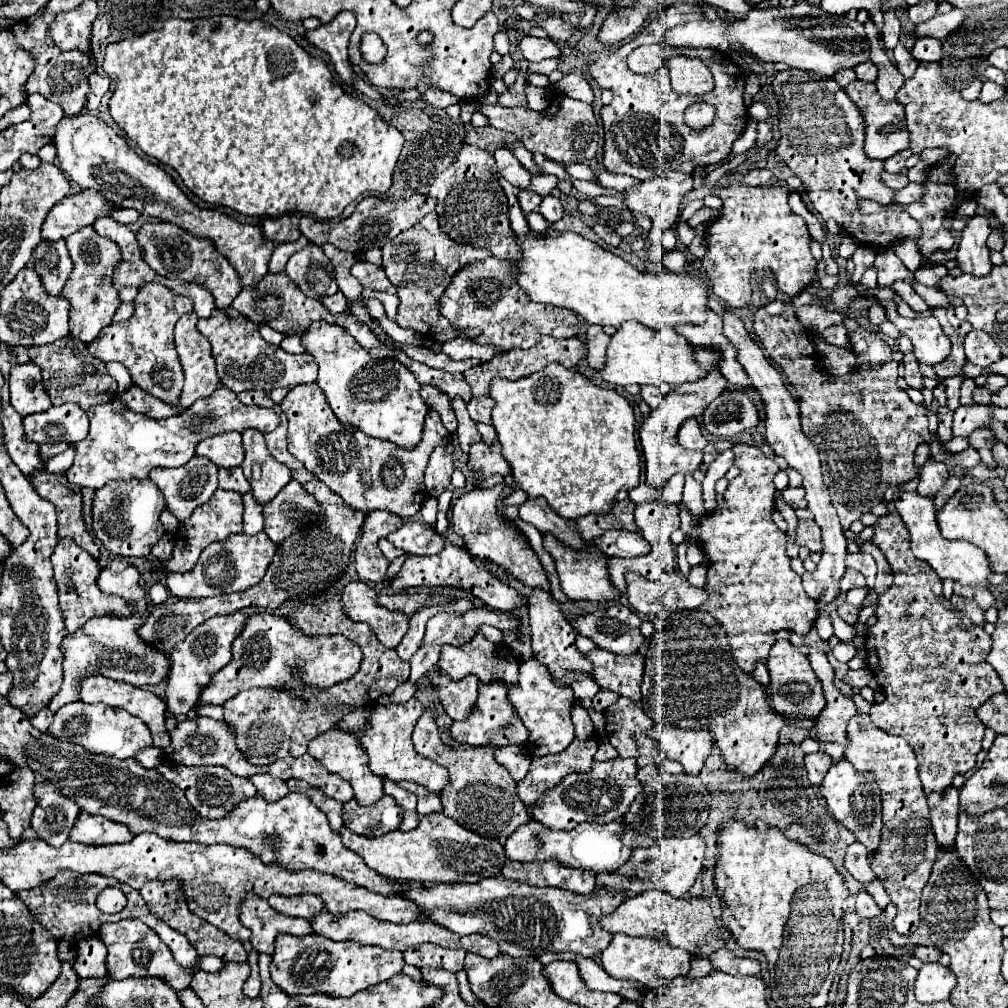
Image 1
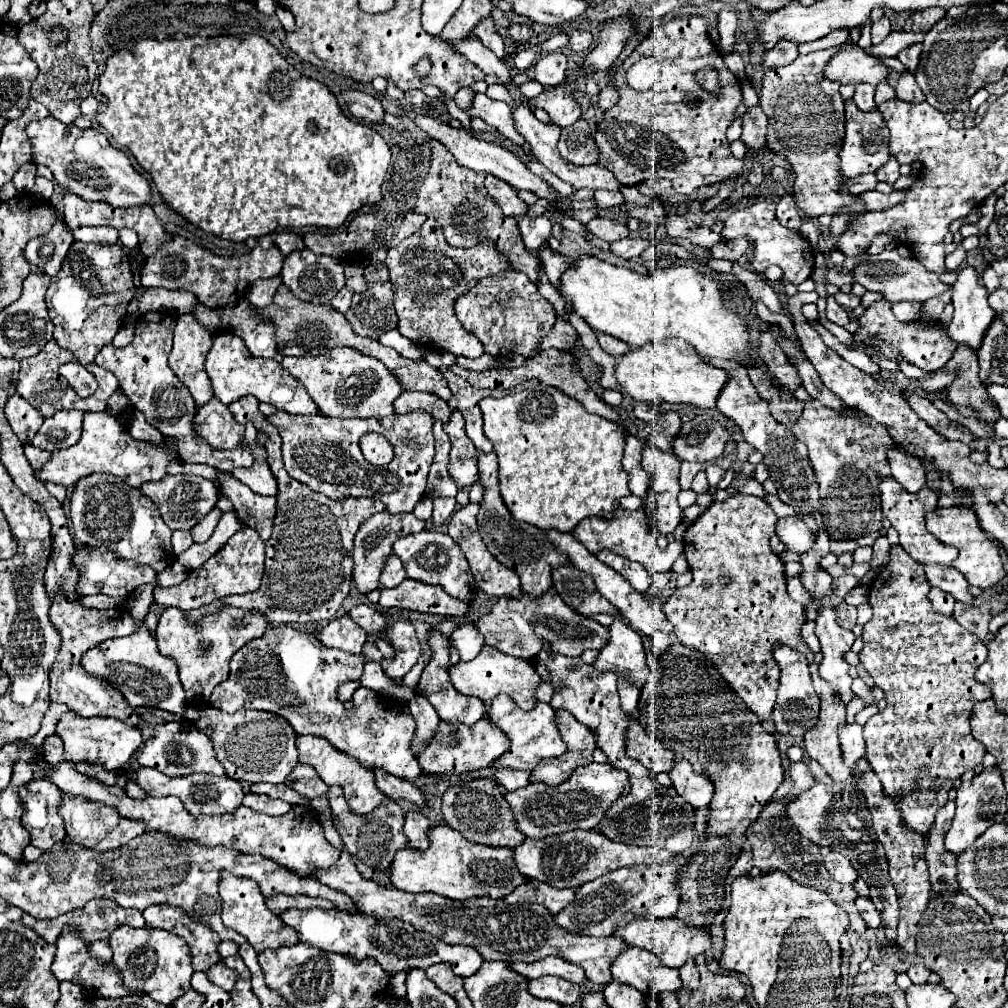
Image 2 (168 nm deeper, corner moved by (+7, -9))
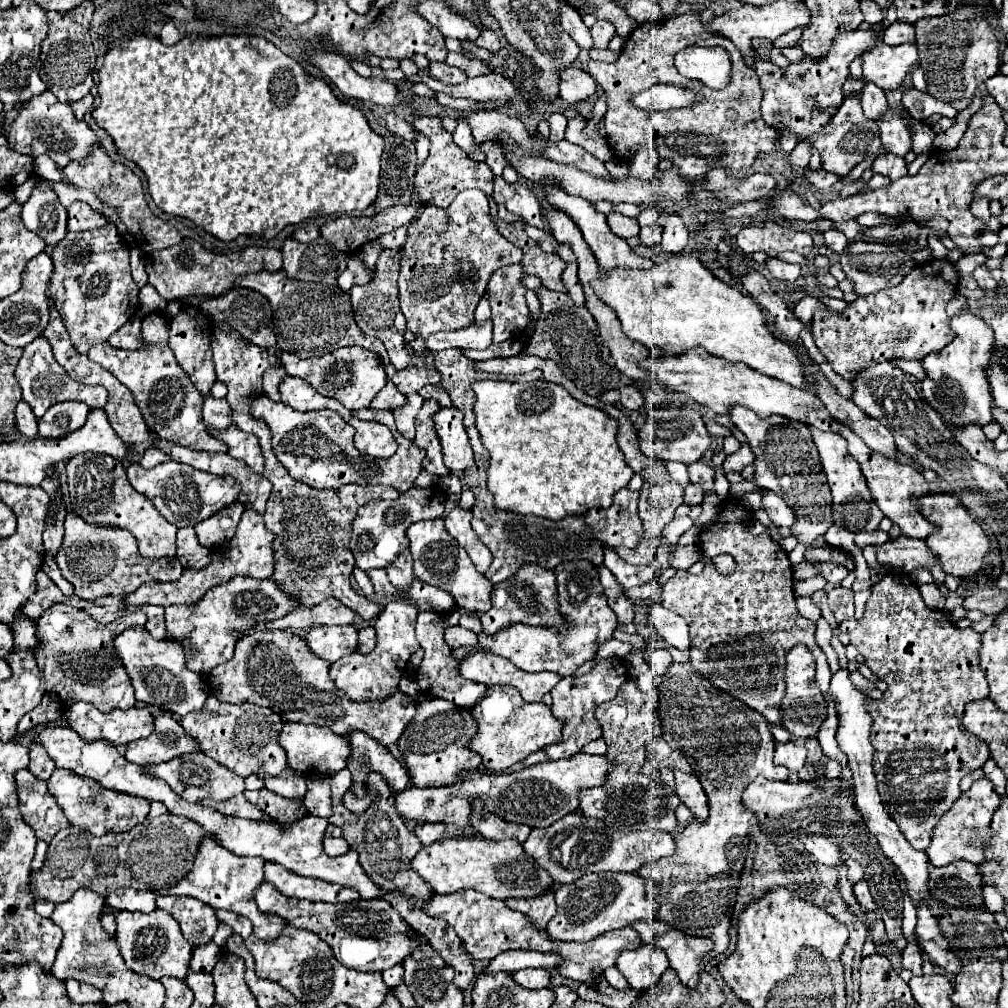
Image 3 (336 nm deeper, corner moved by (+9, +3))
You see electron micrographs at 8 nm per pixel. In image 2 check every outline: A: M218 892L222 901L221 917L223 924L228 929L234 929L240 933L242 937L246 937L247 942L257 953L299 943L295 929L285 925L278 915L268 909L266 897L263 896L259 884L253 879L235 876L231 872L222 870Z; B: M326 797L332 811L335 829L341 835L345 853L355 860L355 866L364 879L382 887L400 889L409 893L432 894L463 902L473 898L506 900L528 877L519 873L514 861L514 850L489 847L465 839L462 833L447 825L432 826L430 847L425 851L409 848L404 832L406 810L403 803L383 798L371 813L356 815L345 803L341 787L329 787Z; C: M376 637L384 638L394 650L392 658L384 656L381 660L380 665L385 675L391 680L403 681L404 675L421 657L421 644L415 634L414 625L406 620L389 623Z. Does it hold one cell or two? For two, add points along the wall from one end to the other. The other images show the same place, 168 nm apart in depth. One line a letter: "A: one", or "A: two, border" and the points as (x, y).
A: one
B: two, border (408, 848), (400, 850), (390, 864), (389, 878), (392, 885)
C: one

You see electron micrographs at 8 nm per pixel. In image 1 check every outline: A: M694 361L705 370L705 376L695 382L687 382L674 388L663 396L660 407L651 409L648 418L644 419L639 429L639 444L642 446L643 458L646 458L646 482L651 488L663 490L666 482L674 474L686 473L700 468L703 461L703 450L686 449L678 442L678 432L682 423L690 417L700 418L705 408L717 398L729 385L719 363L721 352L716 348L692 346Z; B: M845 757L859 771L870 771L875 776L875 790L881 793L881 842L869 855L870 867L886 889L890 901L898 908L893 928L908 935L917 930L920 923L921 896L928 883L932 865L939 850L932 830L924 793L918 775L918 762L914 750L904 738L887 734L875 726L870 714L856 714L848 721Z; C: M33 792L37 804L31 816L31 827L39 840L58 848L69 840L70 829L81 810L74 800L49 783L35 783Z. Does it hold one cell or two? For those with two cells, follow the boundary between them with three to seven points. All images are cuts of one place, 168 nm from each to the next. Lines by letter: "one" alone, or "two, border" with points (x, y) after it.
A: one
B: one
C: one

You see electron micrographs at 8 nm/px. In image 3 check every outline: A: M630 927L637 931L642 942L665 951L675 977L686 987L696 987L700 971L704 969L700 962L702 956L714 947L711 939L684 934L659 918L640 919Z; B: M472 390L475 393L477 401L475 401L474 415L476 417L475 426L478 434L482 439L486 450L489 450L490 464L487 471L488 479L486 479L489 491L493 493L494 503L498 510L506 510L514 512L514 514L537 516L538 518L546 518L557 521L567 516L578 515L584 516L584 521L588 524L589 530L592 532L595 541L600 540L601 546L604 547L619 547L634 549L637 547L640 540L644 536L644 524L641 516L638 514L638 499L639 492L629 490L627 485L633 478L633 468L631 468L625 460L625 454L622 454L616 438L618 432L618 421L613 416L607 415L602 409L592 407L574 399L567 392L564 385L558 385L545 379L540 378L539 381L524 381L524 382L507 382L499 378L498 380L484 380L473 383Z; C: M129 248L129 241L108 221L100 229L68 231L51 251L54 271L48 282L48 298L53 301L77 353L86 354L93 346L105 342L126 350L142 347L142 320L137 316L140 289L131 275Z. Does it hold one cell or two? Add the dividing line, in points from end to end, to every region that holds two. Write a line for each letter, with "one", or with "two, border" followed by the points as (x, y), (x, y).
A: one
B: two, border (626, 488), (618, 490), (607, 507), (591, 508), (584, 516)
C: two, border (136, 315), (129, 318), (116, 330), (108, 338), (108, 341)

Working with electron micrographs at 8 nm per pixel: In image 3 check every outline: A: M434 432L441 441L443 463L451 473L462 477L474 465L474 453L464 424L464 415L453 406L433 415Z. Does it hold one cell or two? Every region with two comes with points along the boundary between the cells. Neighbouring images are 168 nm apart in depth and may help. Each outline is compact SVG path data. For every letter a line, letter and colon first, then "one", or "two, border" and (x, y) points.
A: one

